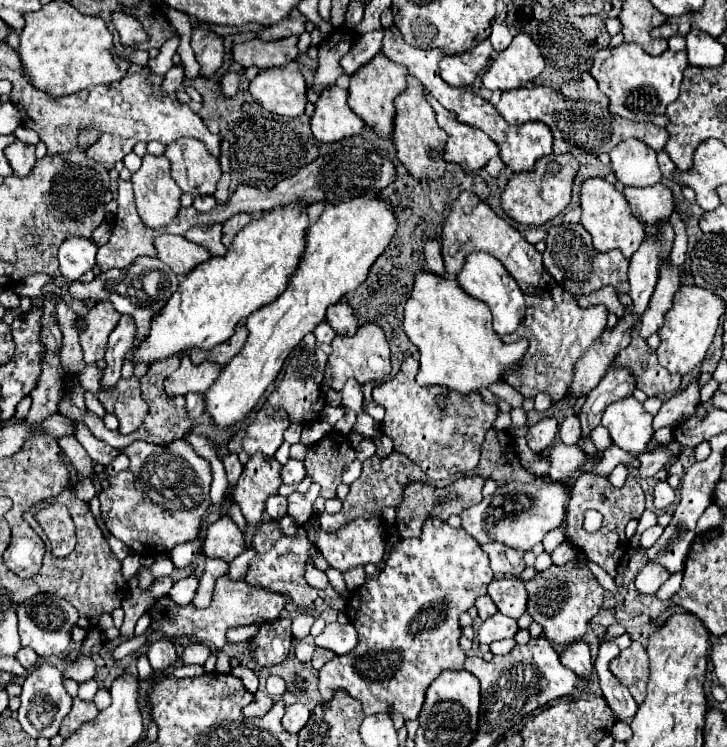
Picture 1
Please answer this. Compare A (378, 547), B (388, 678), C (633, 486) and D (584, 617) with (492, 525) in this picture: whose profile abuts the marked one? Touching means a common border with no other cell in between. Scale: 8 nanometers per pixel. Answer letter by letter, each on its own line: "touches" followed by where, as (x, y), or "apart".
A: apart
B: touches (471, 535)
C: touches (567, 505)
D: apart

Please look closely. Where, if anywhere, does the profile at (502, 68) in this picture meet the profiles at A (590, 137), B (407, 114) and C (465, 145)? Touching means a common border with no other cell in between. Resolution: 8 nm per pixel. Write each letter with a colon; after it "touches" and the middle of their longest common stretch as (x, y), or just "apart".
A: touches (516, 87)
B: apart
C: apart

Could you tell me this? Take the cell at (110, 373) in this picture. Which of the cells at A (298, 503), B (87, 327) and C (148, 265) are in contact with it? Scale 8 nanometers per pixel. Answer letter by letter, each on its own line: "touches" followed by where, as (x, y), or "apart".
A: apart
B: touches (109, 335)
C: touches (132, 322)

